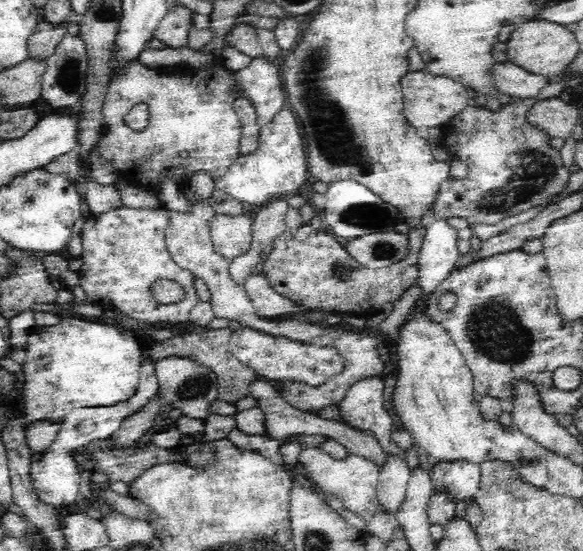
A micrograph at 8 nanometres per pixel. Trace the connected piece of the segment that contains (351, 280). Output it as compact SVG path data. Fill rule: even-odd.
M420 217L419 223L411 228L408 234L411 252L406 259L384 268L367 269L350 256L347 247L338 242L334 233L327 229L316 230L311 225L300 225L284 231L269 242L272 250L260 275L274 292L296 305L343 315L357 314L367 319L387 302L399 300L414 284L420 245L426 238L428 226L423 217Z

